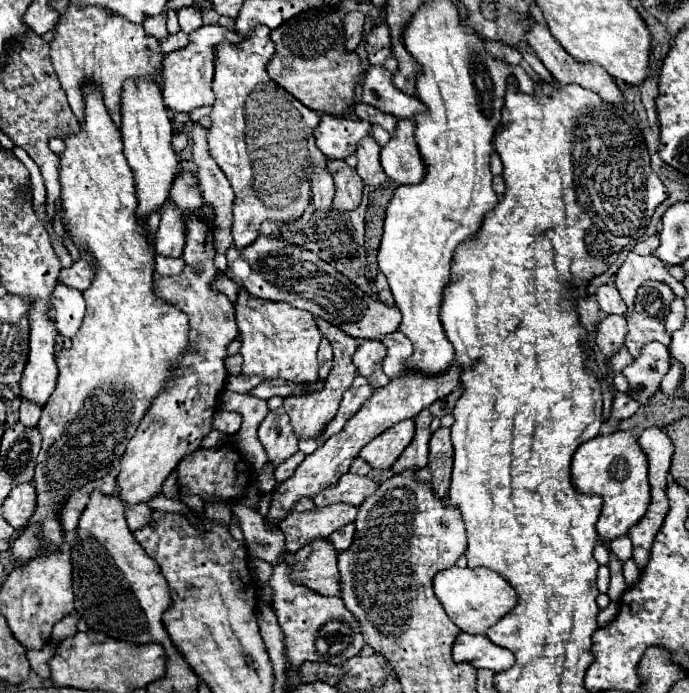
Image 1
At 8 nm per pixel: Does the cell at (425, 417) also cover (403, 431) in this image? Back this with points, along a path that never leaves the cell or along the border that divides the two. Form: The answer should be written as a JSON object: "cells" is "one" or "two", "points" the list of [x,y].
{"cells":"two","points":[[385,473],[391,471],[392,466],[398,461],[400,454],[404,452],[408,444],[414,439],[414,419]]}

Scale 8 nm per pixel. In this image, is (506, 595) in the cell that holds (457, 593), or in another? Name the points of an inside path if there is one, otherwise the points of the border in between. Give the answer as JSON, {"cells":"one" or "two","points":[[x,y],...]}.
{"cells":"one","points":[[481,592]]}

